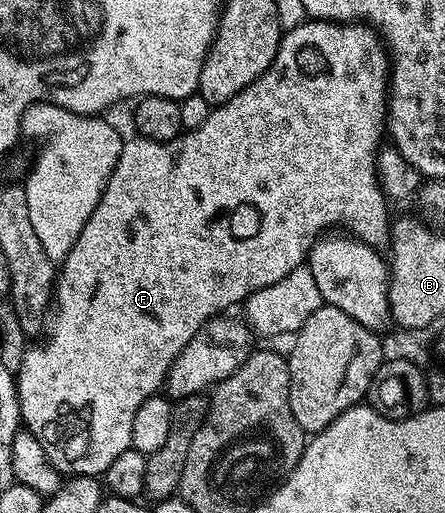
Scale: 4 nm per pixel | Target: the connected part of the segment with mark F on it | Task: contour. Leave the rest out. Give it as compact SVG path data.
M310 19L299 24L296 27L291 27L285 32L278 46L276 57L272 61L272 65L264 74L256 81L252 81L252 85L248 85L244 89L240 89L240 93L236 93L236 97L232 97L226 103L219 103L213 108L208 117L208 121L204 121L204 125L200 125L194 131L186 131L178 136L178 138L161 143L160 141L152 141L151 139L143 139L141 137L127 138L122 144L122 152L116 161L116 169L112 169L112 177L108 177L108 185L104 189L104 193L100 197L100 201L96 205L96 209L92 209L92 217L88 217L87 224L80 231L80 235L76 238L72 249L67 253L66 258L60 263L60 270L56 275L56 286L53 291L52 302L52 319L54 317L54 328L50 331L50 340L47 343L42 343L39 347L30 347L22 355L22 364L19 365L18 371L16 367L16 386L18 389L18 404L20 405L20 413L22 414L22 423L25 430L30 431L36 437L36 441L40 441L40 445L44 449L44 453L48 457L48 461L58 471L62 472L63 476L73 477L75 475L89 475L98 477L105 472L106 464L111 463L115 455L120 454L123 449L130 447L130 422L132 417L136 417L136 409L140 409L140 405L149 395L155 394L165 384L166 375L170 371L170 367L176 361L178 354L184 349L184 345L188 345L188 341L192 341L192 337L196 337L196 333L209 320L229 309L233 303L241 304L252 293L256 293L260 289L264 289L268 285L276 285L276 281L280 281L280 277L288 277L288 273L292 273L292 269L303 266L307 262L311 247L318 238L331 229L345 229L353 238L363 239L366 244L375 249L382 249L389 244L390 228L392 226L392 214L386 208L388 198L378 182L378 169L376 166L376 156L380 151L378 142L384 139L384 128L387 126L386 113L388 110L388 84L392 78L392 63L388 58L387 48L384 46L383 40L380 38L375 28L361 22L353 23L331 23L329 19Z

